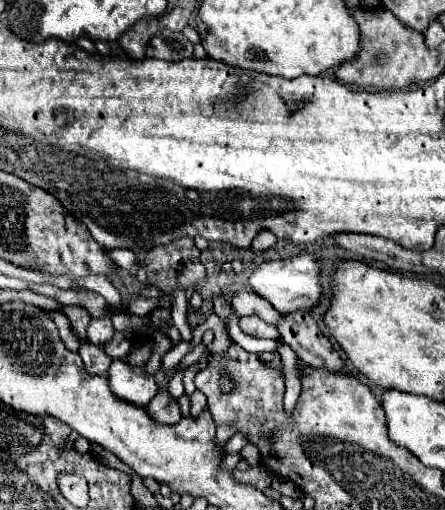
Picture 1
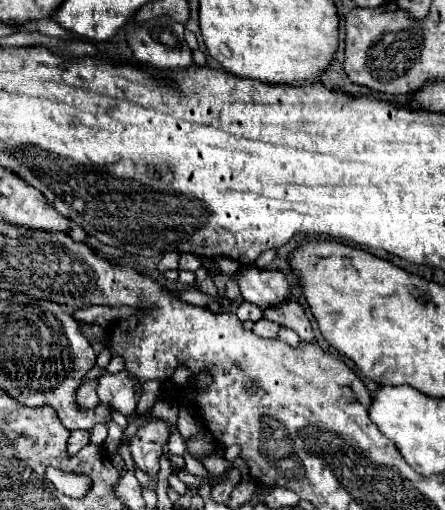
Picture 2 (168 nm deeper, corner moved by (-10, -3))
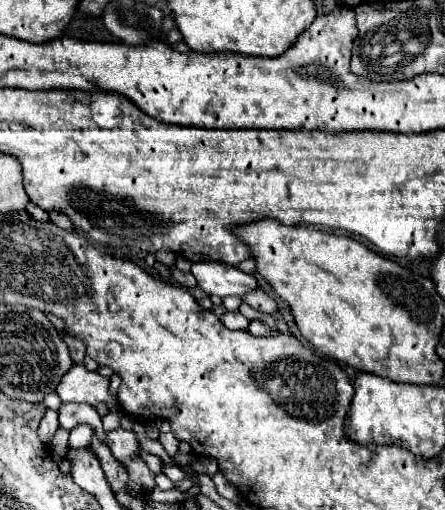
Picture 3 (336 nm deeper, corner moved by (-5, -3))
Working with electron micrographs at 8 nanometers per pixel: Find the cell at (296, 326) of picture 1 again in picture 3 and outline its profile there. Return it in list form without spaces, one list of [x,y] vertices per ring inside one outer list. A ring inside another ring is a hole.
[[[255,288],[251,292],[247,292],[243,298],[241,298],[245,304],[249,304],[251,308],[259,310],[259,312],[265,312],[265,314],[273,314],[277,312],[277,304],[273,302],[273,298],[269,294],[265,294],[261,288]]]

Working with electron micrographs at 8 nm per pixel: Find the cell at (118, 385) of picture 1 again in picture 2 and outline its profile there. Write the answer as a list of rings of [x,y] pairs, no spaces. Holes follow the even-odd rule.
[[[126,370],[118,374],[104,372],[98,378],[98,398],[100,402],[112,404],[112,408],[122,412],[124,416],[130,416],[136,412],[138,404],[136,380]]]

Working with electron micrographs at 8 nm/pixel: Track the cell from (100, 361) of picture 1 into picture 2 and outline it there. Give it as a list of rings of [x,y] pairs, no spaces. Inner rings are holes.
[[[98,378],[88,380],[80,386],[78,390],[78,404],[82,408],[94,408],[98,404],[98,394],[96,394],[96,386],[98,386]]]

